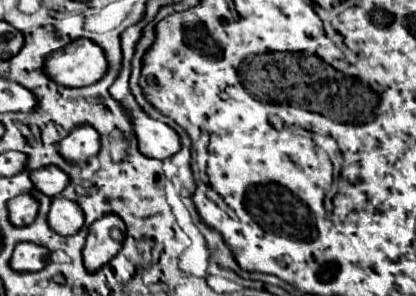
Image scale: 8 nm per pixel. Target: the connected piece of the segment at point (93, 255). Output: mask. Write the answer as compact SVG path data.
M109 213L97 219L89 227L87 243L83 249L83 259L87 271L97 271L117 255L125 241L125 223L119 215Z

